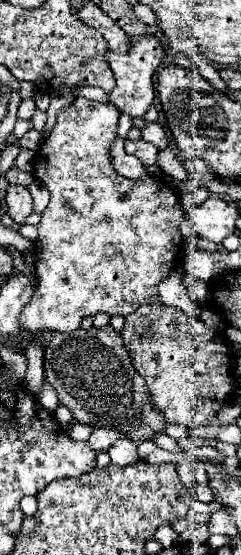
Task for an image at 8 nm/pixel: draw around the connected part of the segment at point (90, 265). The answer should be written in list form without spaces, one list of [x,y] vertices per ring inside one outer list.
[[[75,98],[71,106],[67,106],[65,110],[61,110],[57,114],[57,122],[49,134],[49,138],[41,144],[41,148],[37,150],[37,160],[35,160],[35,170],[33,176],[47,186],[47,190],[51,192],[51,200],[49,206],[45,208],[45,212],[41,214],[41,222],[39,222],[39,238],[35,242],[35,272],[37,272],[37,288],[33,294],[33,300],[23,308],[21,312],[21,330],[29,332],[33,336],[33,340],[37,340],[39,332],[75,332],[81,324],[81,320],[85,316],[95,316],[97,312],[105,312],[109,316],[129,316],[131,312],[135,312],[139,306],[143,304],[161,304],[159,300],[159,282],[163,282],[171,270],[175,270],[177,266],[177,254],[181,248],[181,222],[183,222],[183,208],[179,204],[177,194],[161,184],[159,178],[153,176],[143,176],[139,180],[127,180],[123,176],[119,176],[115,172],[115,168],[111,166],[109,160],[109,144],[117,138],[117,118],[119,118],[119,110],[113,104],[101,104],[101,102],[93,102],[87,98]]]

